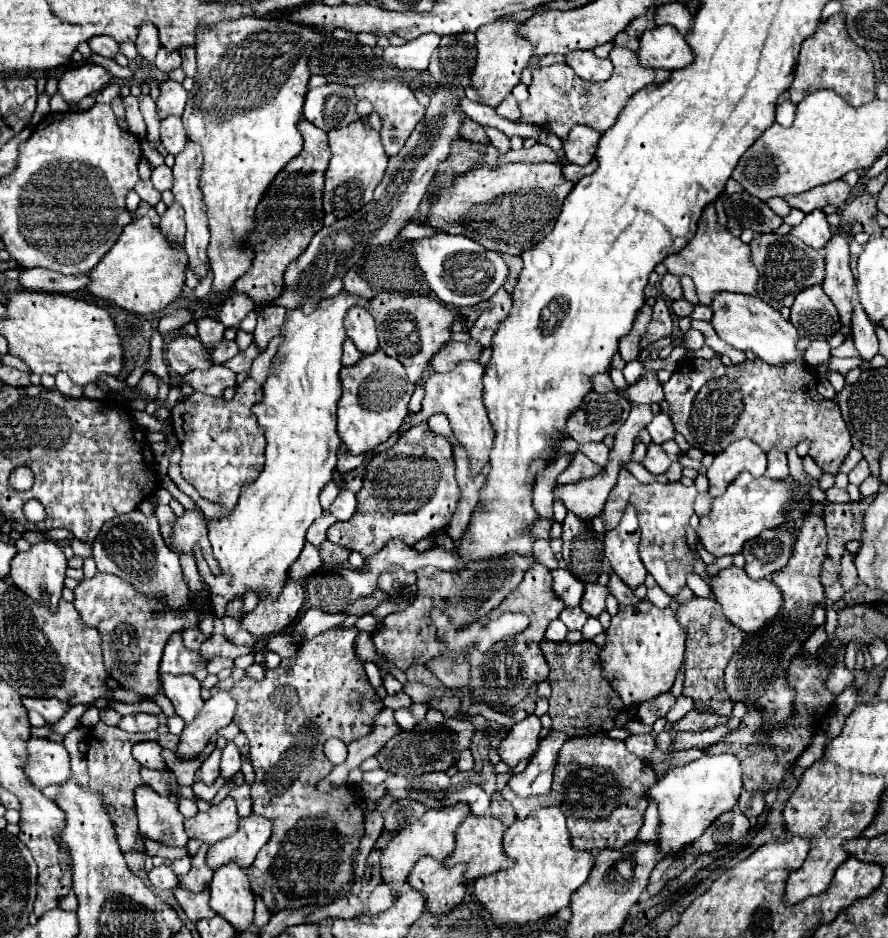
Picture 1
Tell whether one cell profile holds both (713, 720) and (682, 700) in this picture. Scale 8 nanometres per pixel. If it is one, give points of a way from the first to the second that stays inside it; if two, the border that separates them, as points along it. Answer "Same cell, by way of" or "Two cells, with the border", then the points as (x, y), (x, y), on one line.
Two cells, with the border (672, 725), (679, 721), (680, 719), (682, 719), (689, 711), (696, 708)

